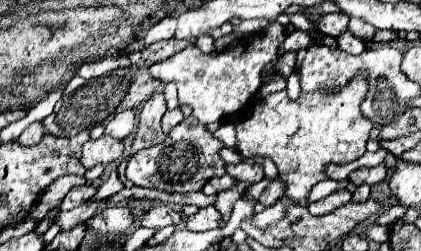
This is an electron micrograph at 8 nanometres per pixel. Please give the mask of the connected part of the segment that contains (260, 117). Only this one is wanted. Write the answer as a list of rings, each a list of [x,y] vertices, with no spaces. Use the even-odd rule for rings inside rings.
[[[363,75],[355,77],[341,93],[301,93],[297,101],[289,101],[287,93],[273,93],[255,103],[249,119],[235,125],[239,153],[269,155],[277,169],[279,179],[285,183],[285,195],[271,207],[253,215],[253,225],[265,231],[275,221],[281,221],[289,207],[307,205],[307,195],[315,183],[325,179],[325,165],[351,163],[365,153],[365,143],[373,123],[359,111],[367,93],[367,81]]]

